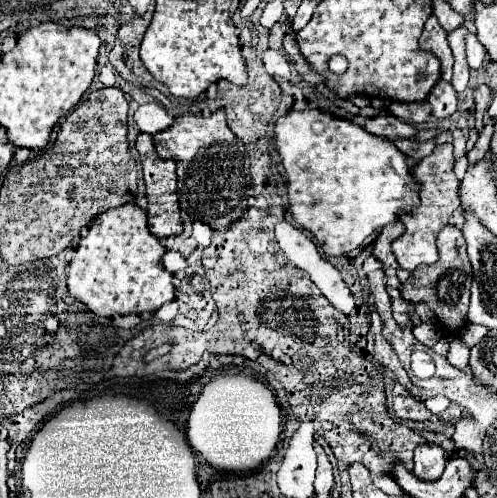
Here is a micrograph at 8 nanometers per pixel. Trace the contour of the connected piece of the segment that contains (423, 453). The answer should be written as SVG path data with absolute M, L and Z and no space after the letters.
M423 443L415 449L415 467L413 473L423 481L435 481L443 473L447 463L445 451L435 443Z

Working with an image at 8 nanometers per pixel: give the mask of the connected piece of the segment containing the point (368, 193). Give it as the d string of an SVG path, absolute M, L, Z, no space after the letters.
M317 109L289 111L275 125L275 147L287 171L289 209L293 219L313 233L325 255L347 255L371 233L397 223L401 215L419 207L419 183L411 173L407 155L403 155L389 139L365 131L355 121L331 117Z

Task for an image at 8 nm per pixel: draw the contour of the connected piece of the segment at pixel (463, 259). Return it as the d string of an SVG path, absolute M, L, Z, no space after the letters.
M447 225L439 231L437 237L439 247L439 261L435 265L419 265L411 277L401 285L401 297L411 303L427 303L433 313L437 315L439 323L445 325L445 331L459 331L467 323L467 309L469 309L469 287L473 279L471 263L467 257L467 245L461 229L455 225Z

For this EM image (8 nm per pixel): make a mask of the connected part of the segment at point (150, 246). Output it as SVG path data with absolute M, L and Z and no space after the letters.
M125 203L121 207L107 209L105 213L97 215L89 233L79 241L77 253L69 263L67 273L67 287L69 293L85 303L93 313L101 317L113 317L113 315L129 315L129 313L155 313L163 303L173 301L175 287L173 287L173 275L163 267L163 253L167 249L161 245L161 241L149 231L147 227L147 213L135 203Z

